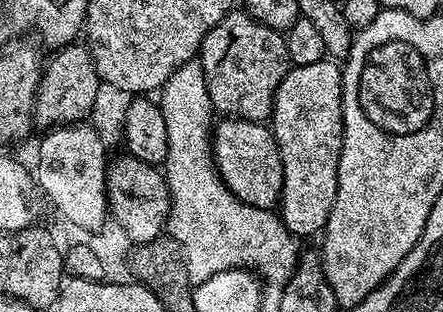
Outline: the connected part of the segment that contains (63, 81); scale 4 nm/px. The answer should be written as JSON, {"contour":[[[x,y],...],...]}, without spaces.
{"contour":[[[73,42],[55,49],[52,61],[43,65],[40,74],[40,91],[36,93],[34,120],[37,125],[60,126],[89,119],[102,84],[92,61],[92,54],[83,43]]]}

